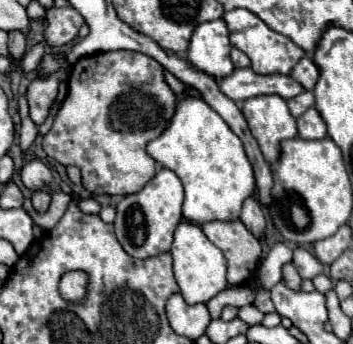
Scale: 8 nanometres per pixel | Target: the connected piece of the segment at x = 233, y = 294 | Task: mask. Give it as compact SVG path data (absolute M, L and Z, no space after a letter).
M249 282L247 286L231 286L231 288L225 288L223 292L219 292L217 296L213 296L207 302L207 310L209 310L211 318L219 318L223 306L243 307L253 303L256 295L257 288L253 282Z

